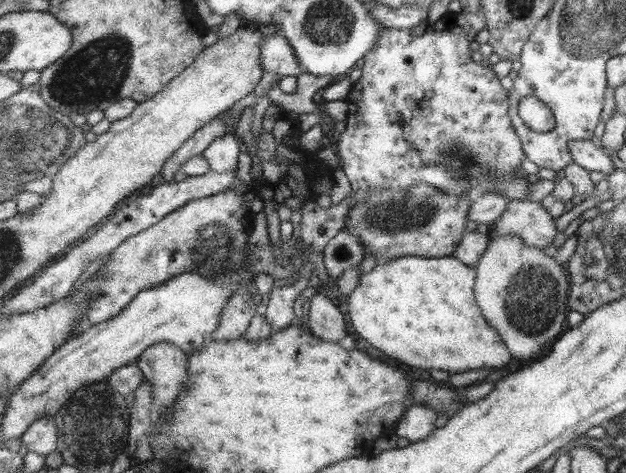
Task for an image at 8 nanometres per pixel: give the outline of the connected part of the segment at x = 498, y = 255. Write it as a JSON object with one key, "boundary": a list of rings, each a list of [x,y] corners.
{"boundary":[[[505,235],[503,237],[490,237],[485,249],[485,253],[481,255],[477,266],[475,267],[476,279],[474,285],[474,297],[477,299],[476,303],[487,321],[487,325],[491,329],[495,329],[497,333],[501,336],[503,343],[505,343],[510,355],[512,357],[519,357],[521,359],[538,359],[543,356],[543,354],[553,346],[553,343],[560,337],[562,332],[566,329],[566,317],[570,308],[567,305],[567,298],[569,295],[569,277],[566,273],[564,266],[559,265],[555,261],[554,257],[548,256],[543,252],[542,248],[535,248],[533,246],[525,245],[525,242],[519,237],[513,237],[511,235]]]}

